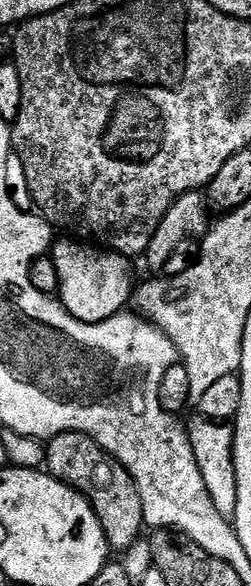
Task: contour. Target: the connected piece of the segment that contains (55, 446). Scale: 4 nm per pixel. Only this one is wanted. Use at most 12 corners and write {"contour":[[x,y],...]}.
{"contour":[[86,434],[47,446],[47,473],[91,504],[113,551],[146,523],[128,469]]}

